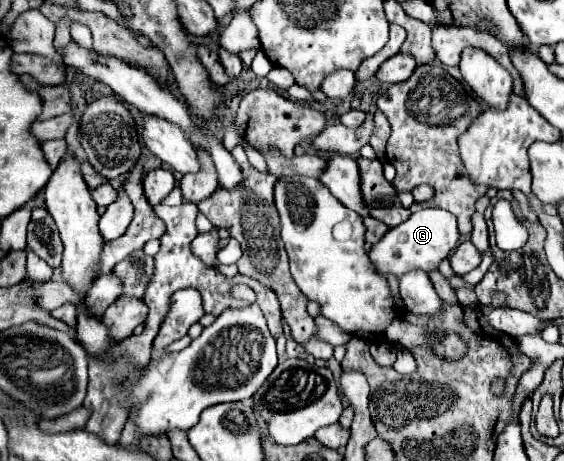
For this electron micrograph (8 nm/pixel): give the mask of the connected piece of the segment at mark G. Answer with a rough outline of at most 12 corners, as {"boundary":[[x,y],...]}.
{"boundary":[[424,208],[372,246],[380,274],[436,270],[456,216]]}

